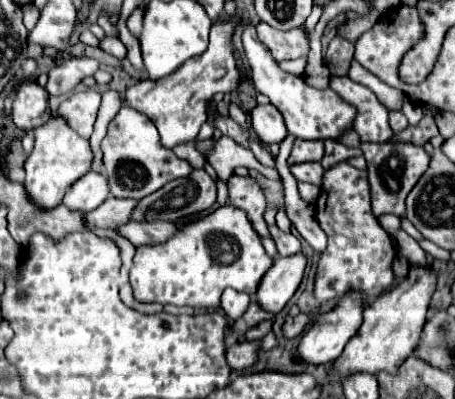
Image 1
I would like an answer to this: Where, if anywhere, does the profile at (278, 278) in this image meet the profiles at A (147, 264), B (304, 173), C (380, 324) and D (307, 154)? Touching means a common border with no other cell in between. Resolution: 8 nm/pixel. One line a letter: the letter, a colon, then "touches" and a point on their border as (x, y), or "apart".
A: touches (263, 276)
B: apart
C: apart
D: apart

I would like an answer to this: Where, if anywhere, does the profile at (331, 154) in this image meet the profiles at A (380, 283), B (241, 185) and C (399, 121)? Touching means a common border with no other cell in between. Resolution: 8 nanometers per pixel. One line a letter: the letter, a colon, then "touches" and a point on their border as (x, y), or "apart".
A: touches (335, 164)
B: apart
C: apart

